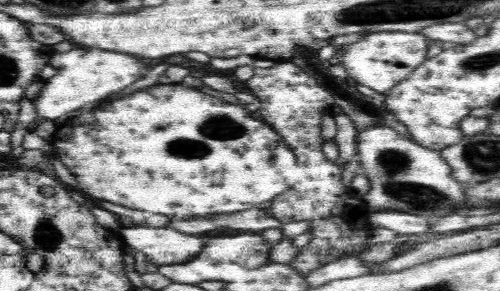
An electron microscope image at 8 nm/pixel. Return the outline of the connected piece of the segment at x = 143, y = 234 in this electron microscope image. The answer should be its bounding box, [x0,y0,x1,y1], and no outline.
[123,226,207,264]

